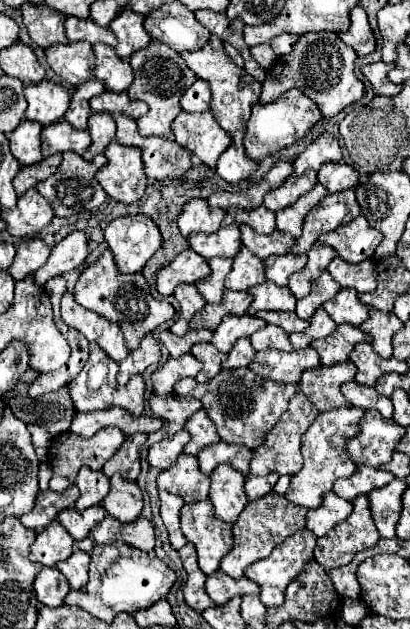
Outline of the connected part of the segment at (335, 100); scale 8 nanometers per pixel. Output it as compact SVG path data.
M321 31L321 33L301 35L293 53L279 57L277 63L271 69L267 69L267 77L263 81L263 93L261 93L259 101L271 103L271 101L279 99L279 95L283 95L287 89L297 87L311 101L315 101L315 105L319 105L319 111L323 113L323 117L335 117L347 105L359 101L365 93L363 83L353 73L355 59L357 59L355 51L349 49L337 37L337 33Z

